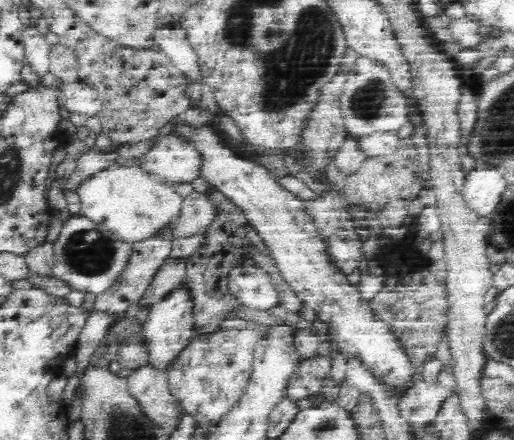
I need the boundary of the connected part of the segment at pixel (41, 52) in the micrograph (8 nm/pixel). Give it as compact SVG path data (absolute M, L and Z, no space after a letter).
M25 25L22 29L22 42L24 43L24 59L34 70L34 73L41 78L49 72L49 55L52 45L46 41L37 30L37 27Z

